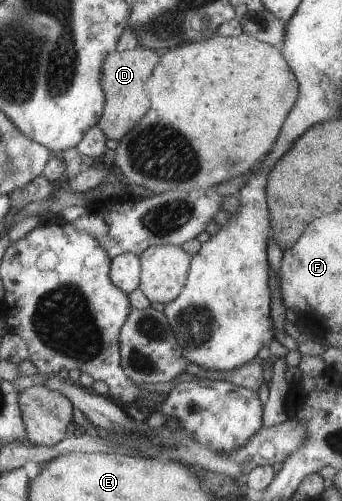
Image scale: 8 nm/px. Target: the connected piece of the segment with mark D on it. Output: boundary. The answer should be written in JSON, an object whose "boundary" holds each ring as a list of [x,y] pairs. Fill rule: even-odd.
{"boundary":[[[138,44],[134,49],[114,50],[101,67],[100,85],[105,95],[105,104],[97,126],[104,132],[107,139],[120,141],[126,133],[132,131],[132,127],[144,117],[150,109],[150,100],[147,96],[146,83],[156,64],[160,61],[161,52],[146,49]]]}

